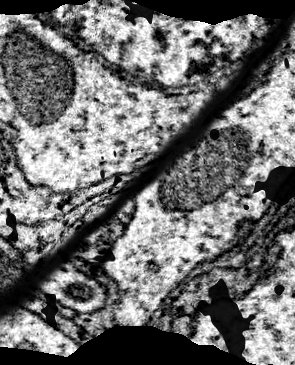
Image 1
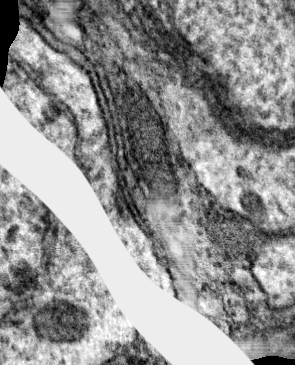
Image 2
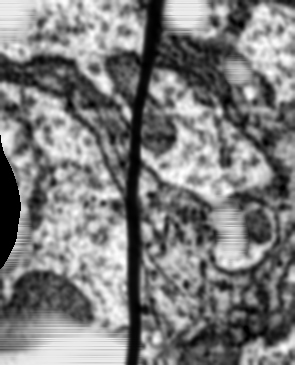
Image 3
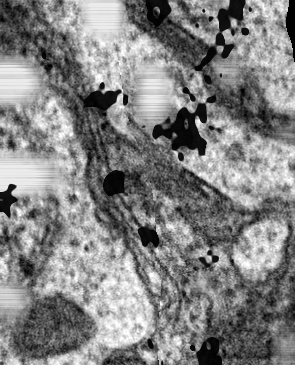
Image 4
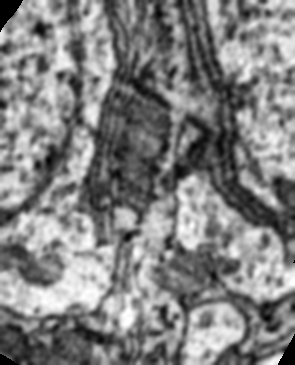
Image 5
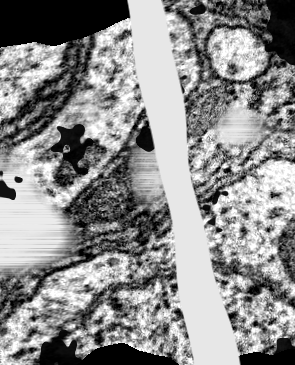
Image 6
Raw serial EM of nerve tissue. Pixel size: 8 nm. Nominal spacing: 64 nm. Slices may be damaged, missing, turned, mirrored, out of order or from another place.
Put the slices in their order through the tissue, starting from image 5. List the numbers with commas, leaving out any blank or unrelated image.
5, 2, 6, 4, 1, 3

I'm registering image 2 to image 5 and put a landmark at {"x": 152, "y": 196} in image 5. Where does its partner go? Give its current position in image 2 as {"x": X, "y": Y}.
{"x": 176, "y": 179}

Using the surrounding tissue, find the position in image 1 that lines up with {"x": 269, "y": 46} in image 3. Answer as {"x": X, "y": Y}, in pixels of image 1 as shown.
{"x": 269, "y": 318}

